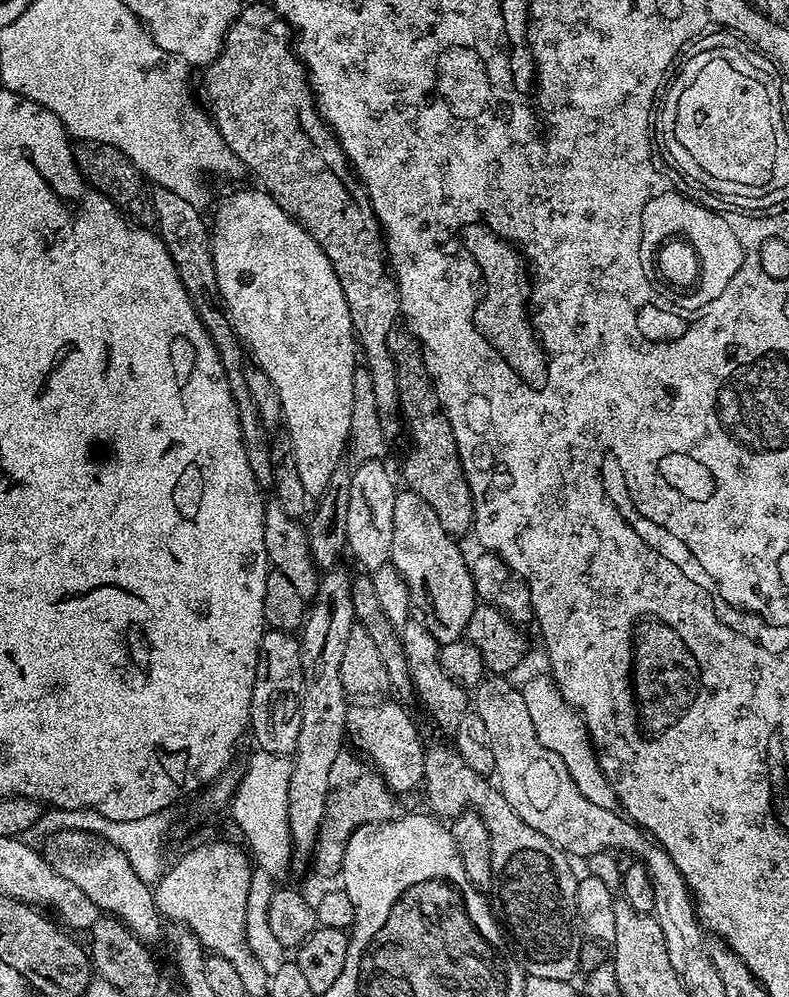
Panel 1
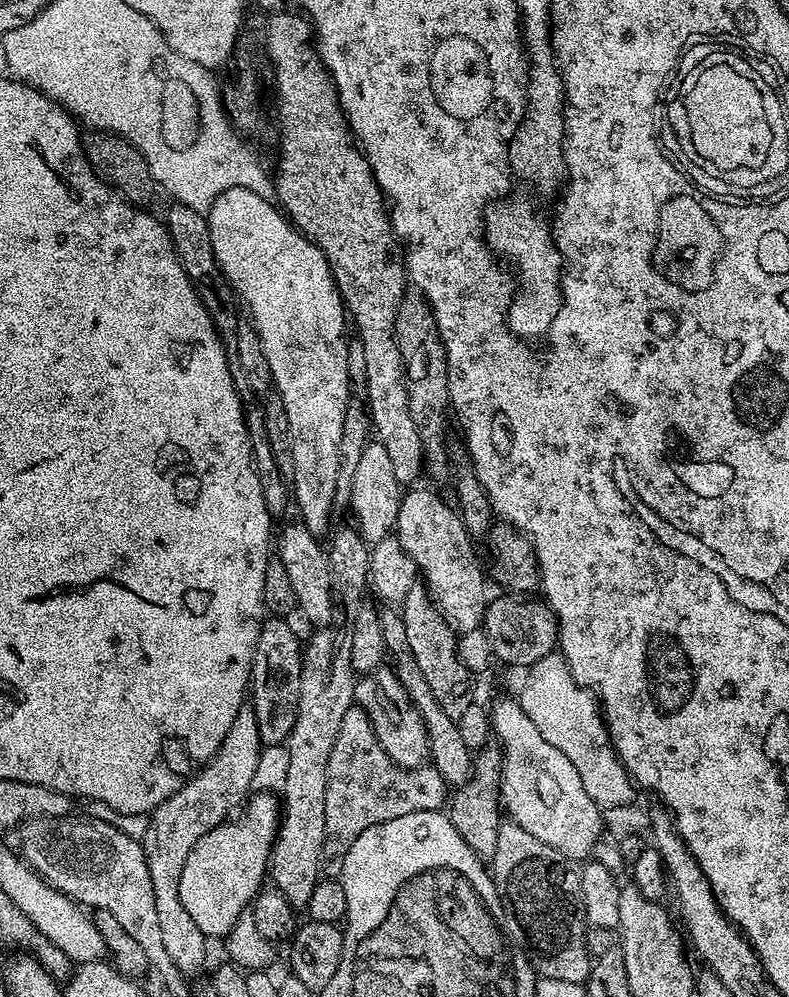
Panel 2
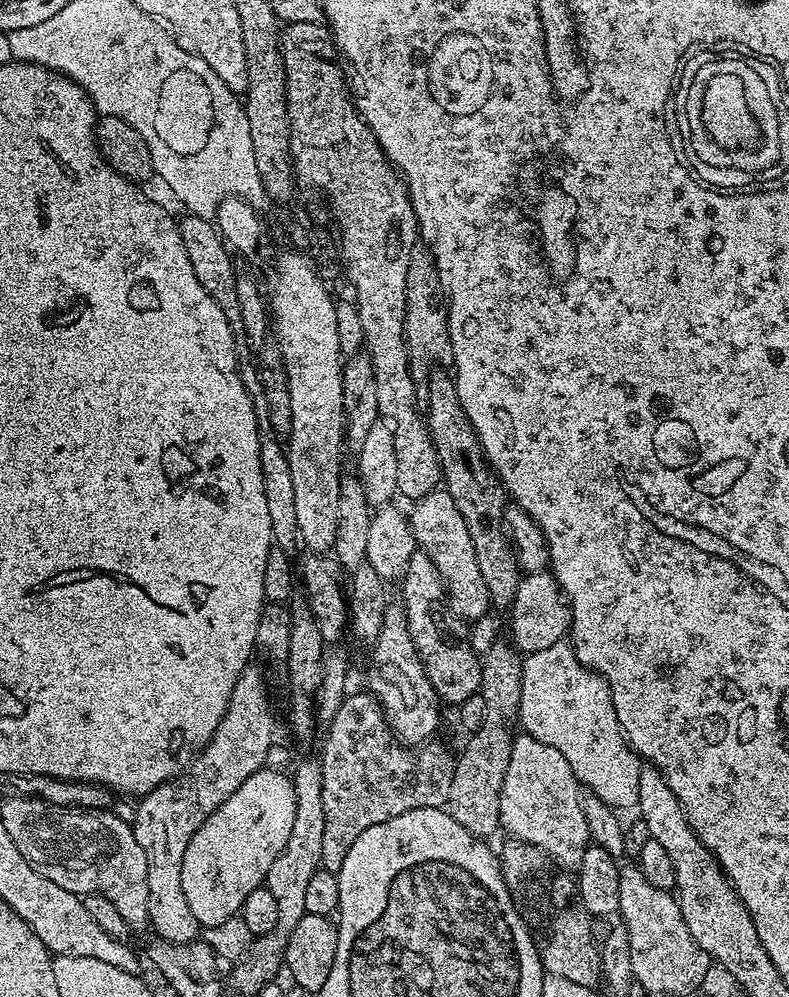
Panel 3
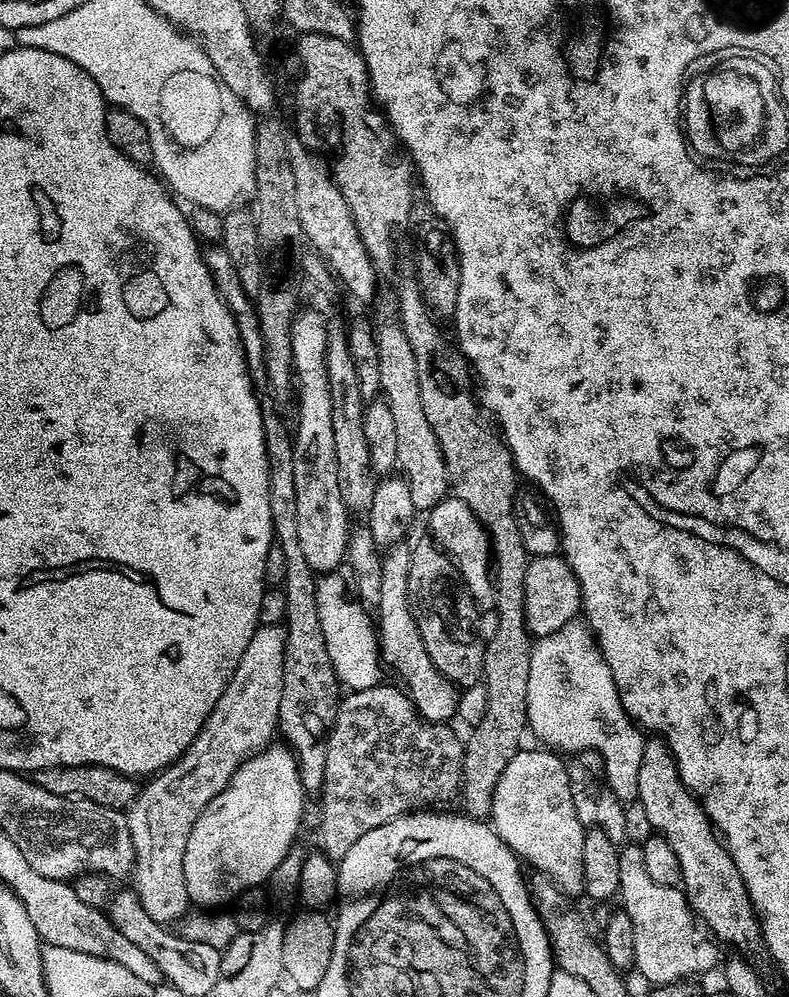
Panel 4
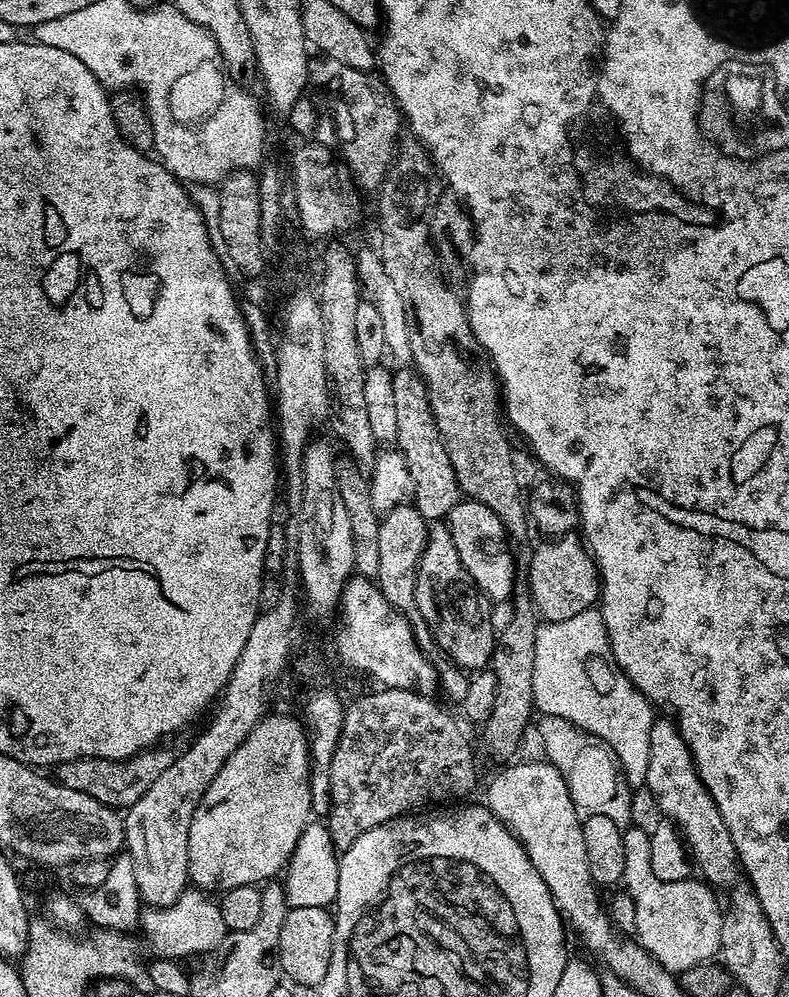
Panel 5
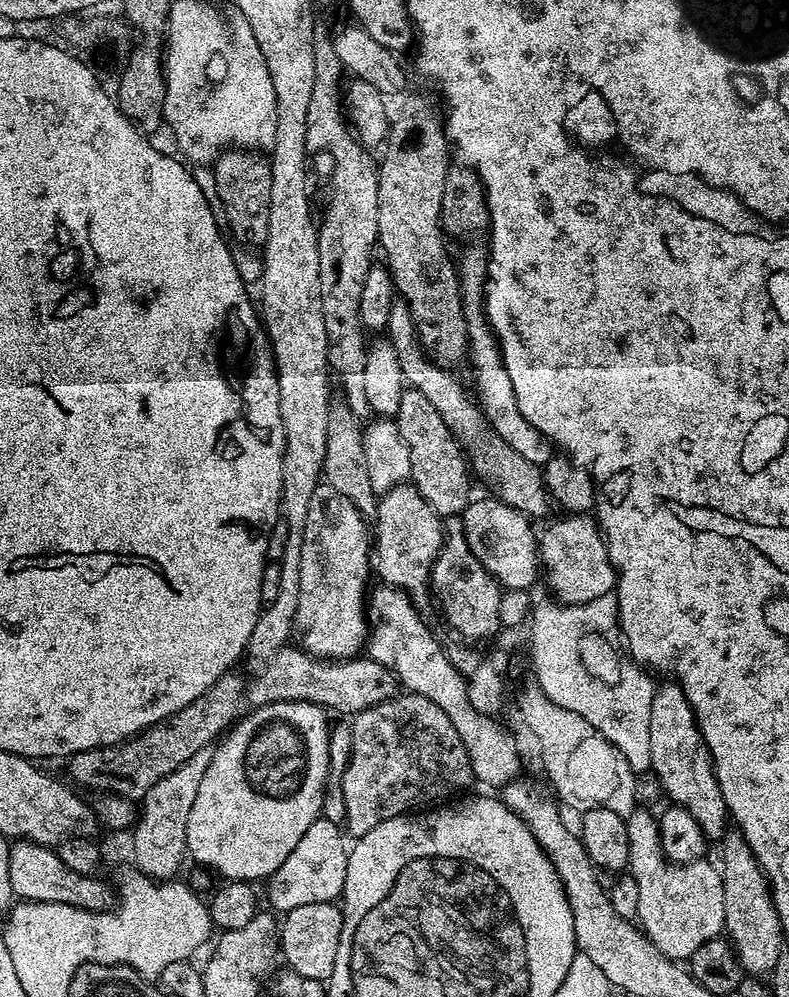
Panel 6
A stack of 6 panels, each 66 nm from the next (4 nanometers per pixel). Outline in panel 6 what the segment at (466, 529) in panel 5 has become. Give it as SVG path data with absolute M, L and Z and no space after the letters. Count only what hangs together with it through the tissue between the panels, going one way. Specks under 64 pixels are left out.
M497 498L490 500L473 499L465 506L462 519L466 542L482 562L484 569L496 579L501 589L531 589L536 580L536 571L541 571L540 554L538 551L537 533L532 533L533 521L518 509L506 505Z

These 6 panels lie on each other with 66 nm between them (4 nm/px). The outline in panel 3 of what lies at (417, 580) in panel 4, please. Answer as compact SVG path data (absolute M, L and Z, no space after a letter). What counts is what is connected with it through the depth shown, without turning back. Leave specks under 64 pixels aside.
M416 551L410 558L402 577L404 584L404 613L408 623L408 633L414 642L416 652L420 656L420 665L428 676L432 689L445 705L459 706L466 702L466 698L477 695L480 690L480 679L476 672L480 669L481 657L471 648L468 638L460 640L460 617L445 614L445 605L442 601L446 596L444 579L438 574L434 562L421 551Z

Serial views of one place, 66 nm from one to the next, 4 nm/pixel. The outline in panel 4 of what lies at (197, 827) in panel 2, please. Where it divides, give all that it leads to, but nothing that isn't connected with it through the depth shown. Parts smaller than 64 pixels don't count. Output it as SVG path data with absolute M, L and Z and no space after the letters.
M260 624L250 638L250 646L242 654L242 662L234 670L226 690L222 690L222 698L210 710L202 730L190 742L190 746L163 772L156 773L147 781L148 784L139 789L135 800L127 809L126 815L130 826L130 838L134 842L136 867L134 869L134 891L142 910L154 918L154 922L165 926L183 921L189 915L190 901L186 890L186 874L182 870L182 858L186 854L186 841L190 839L190 830L194 830L194 822L198 822L198 814L206 810L210 798L218 798L222 790L234 778L238 766L251 756L261 752L277 735L280 719L278 718L278 702L282 702L282 666L284 665L284 647L286 634L283 624Z

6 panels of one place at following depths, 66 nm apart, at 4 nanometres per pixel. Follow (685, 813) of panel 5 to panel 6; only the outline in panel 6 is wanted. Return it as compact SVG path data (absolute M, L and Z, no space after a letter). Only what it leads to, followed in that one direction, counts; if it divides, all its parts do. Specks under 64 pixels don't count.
M675 682L660 684L650 702L650 769L660 779L664 792L677 808L685 808L698 822L709 841L720 842L730 828L728 807L722 798L718 778L712 769L712 756L700 736L696 715L686 694Z

